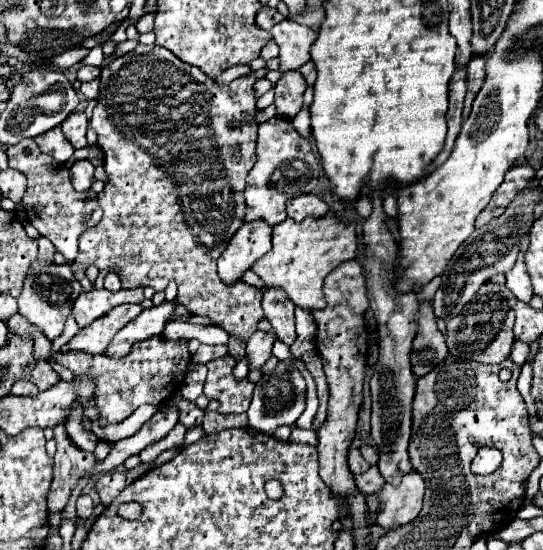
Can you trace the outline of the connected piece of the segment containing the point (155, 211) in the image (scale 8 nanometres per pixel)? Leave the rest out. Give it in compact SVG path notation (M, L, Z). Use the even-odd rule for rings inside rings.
M138 44L132 52L116 58L114 62L110 62L108 66L102 68L100 74L100 98L96 100L96 108L90 120L90 128L98 134L98 142L96 146L102 150L104 154L104 170L108 174L108 182L104 186L104 190L98 194L98 202L100 208L104 212L102 222L98 222L94 228L86 230L80 236L80 248L78 248L78 256L76 260L70 264L74 278L80 282L83 291L88 292L94 288L86 277L86 268L88 266L96 266L98 270L108 270L108 268L118 268L120 270L120 280L122 280L122 288L134 288L134 286L150 286L154 290L164 290L168 280L176 280L178 282L178 296L184 300L192 300L194 302L182 302L192 314L198 314L202 318L208 318L212 324L224 328L230 336L236 336L240 340L248 340L256 330L258 330L258 322L264 320L264 312L262 312L262 294L264 290L258 290L250 284L246 284L244 280L234 282L234 286L228 286L224 282L220 282L220 276L216 272L216 260L220 258L220 254L226 250L230 238L236 234L236 230L244 224L244 186L246 186L246 176L252 170L254 162L256 162L256 154L254 154L254 146L256 146L256 94L254 94L254 78L252 76L242 76L230 84L218 84L216 80L212 80L210 76L206 76L204 72L200 72L196 66L190 66L182 60L178 60L170 50L162 48L162 46L144 46ZM230 124L244 124L244 126L236 126L232 128Z

